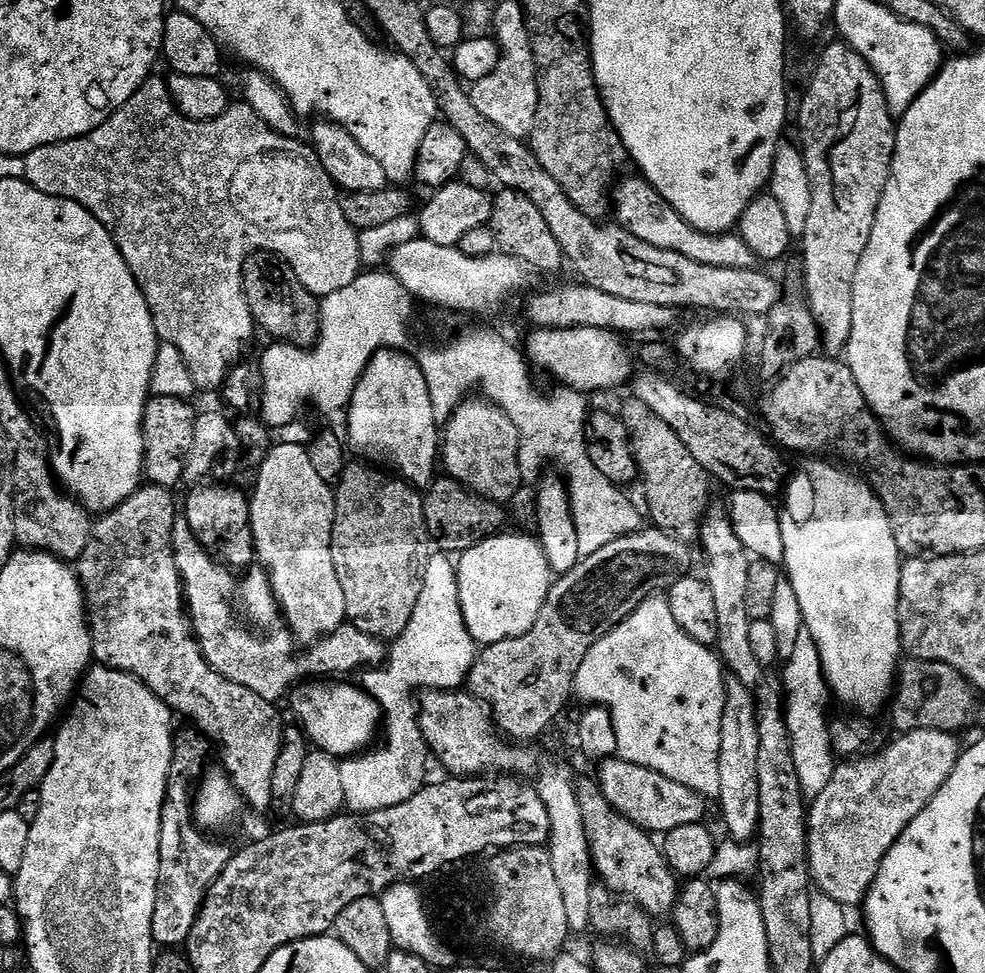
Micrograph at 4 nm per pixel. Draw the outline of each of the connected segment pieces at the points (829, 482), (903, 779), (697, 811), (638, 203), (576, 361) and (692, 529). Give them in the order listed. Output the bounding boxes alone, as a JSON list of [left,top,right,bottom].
[[780,458,902,714],[808,730,962,906],[598,758,709,834],[610,175,758,270],[526,327,634,394],[618,398,710,545]]

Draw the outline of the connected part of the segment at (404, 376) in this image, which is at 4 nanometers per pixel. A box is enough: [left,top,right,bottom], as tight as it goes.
[346,351,442,490]

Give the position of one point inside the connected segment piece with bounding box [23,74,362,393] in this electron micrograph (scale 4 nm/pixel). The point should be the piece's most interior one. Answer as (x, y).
(187, 201)

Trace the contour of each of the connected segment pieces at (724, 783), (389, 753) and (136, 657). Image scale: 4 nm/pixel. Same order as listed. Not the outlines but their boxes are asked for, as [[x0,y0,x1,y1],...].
[[718,678,760,842],[339,552,478,814],[74,483,286,813]]

